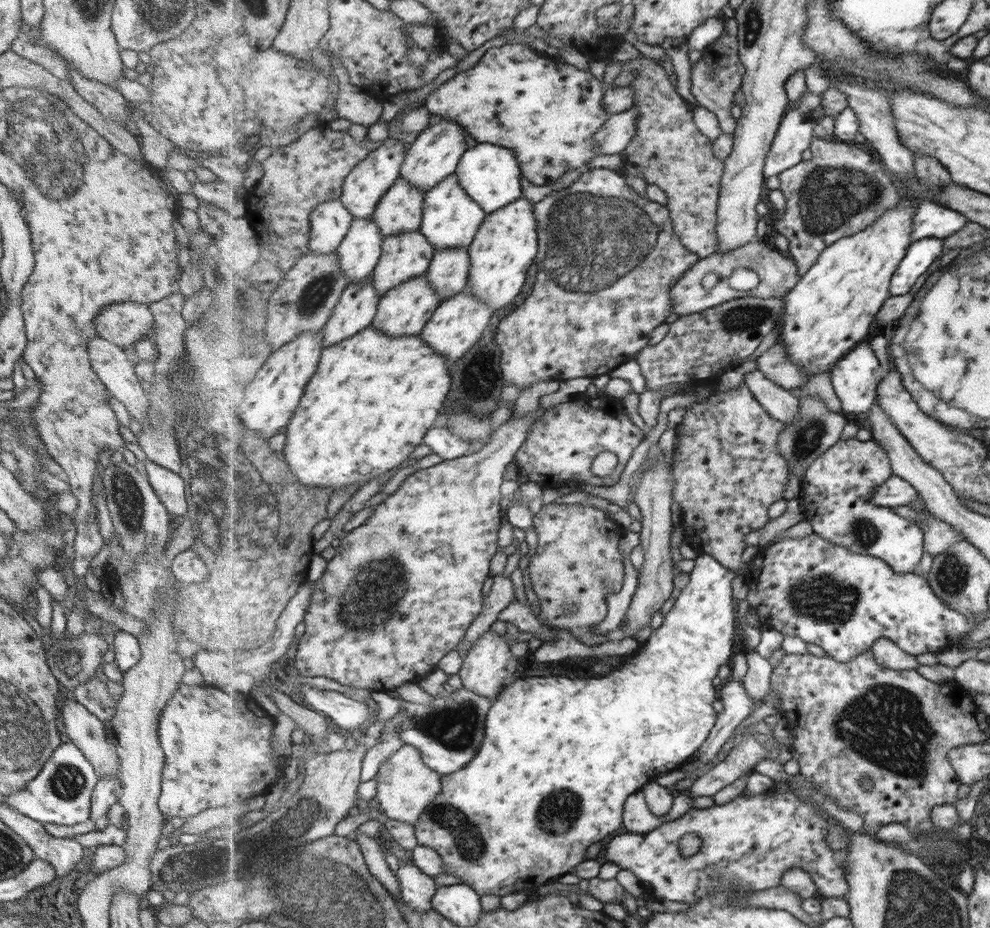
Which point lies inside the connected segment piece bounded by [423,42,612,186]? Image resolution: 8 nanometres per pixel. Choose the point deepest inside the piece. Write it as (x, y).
(549, 112)

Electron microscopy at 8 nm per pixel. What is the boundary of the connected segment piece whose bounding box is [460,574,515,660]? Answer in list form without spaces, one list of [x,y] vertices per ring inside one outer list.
[[[501,574],[494,575],[489,592],[486,594],[482,614],[474,620],[474,624],[471,624],[471,628],[467,630],[466,651],[460,654],[463,660],[475,647],[475,643],[490,630],[491,624],[497,622],[499,612],[503,612],[511,604],[513,598],[515,599],[515,584],[509,580],[509,577]]]

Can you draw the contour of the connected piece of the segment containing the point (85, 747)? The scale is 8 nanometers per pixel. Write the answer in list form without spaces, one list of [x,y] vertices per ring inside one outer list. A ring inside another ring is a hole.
[[[61,700],[61,724],[64,736],[91,764],[96,777],[101,780],[118,775],[119,762],[111,737],[105,733],[103,723],[79,702]]]

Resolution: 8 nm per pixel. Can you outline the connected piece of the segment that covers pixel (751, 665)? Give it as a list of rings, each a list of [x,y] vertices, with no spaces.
[[[748,651],[745,655],[748,660],[748,672],[743,678],[745,690],[751,694],[755,700],[755,708],[763,708],[763,698],[771,692],[771,677],[775,665],[769,663],[757,652]]]

